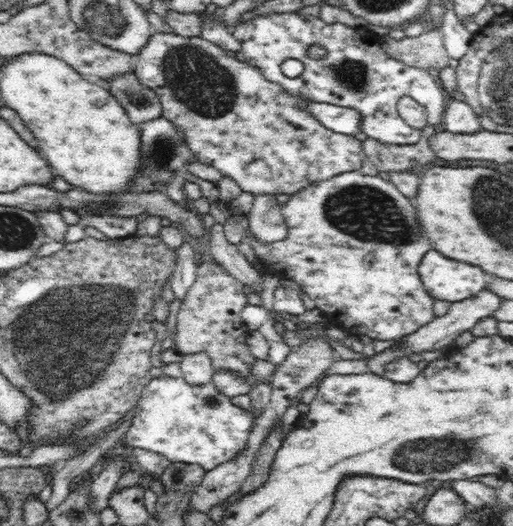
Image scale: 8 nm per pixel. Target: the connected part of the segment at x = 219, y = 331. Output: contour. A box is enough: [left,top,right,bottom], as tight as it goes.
[174,261,256,380]

